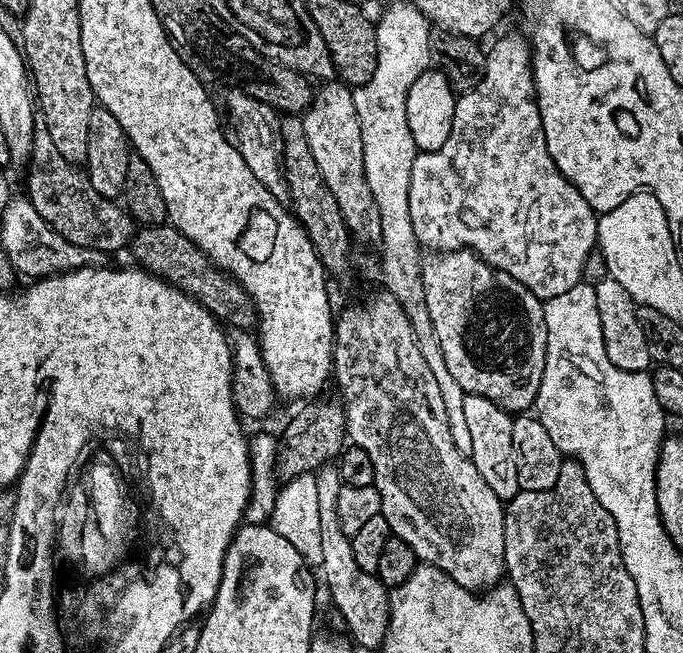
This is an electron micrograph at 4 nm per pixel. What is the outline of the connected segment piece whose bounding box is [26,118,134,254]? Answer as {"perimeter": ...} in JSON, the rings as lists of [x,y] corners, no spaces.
{"perimeter":[[[42,118],[34,122],[34,150],[28,170],[28,199],[34,210],[38,210],[44,221],[55,232],[62,234],[66,242],[109,254],[115,254],[119,248],[127,249],[131,245],[134,235],[132,217],[113,197],[103,196],[94,190],[87,171],[66,162],[66,158],[56,153],[50,130],[46,130],[46,122]]]}

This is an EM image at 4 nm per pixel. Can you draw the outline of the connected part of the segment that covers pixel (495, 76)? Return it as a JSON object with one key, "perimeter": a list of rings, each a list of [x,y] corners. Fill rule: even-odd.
{"perimeter":[[[504,36],[486,52],[486,70],[484,76],[473,88],[461,91],[456,97],[454,110],[454,126],[450,130],[450,138],[446,138],[446,146],[442,150],[420,152],[417,155],[410,174],[410,222],[414,222],[414,234],[418,238],[421,249],[431,250],[436,254],[467,250],[481,256],[491,267],[500,272],[510,274],[522,286],[526,286],[542,302],[563,294],[566,290],[581,283],[584,267],[588,257],[593,255],[596,243],[596,222],[598,213],[578,194],[578,190],[558,170],[554,158],[550,158],[550,150],[546,146],[546,138],[542,130],[542,118],[536,105],[536,83],[532,77],[532,50],[527,39],[520,36]]]}

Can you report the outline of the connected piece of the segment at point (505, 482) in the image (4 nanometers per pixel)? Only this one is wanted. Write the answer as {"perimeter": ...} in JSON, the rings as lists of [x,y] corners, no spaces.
{"perimeter":[[[465,395],[462,411],[466,417],[466,430],[470,438],[470,459],[472,465],[482,474],[486,486],[498,494],[502,502],[514,499],[520,492],[518,466],[514,466],[513,417],[505,408],[499,408],[490,398]]]}

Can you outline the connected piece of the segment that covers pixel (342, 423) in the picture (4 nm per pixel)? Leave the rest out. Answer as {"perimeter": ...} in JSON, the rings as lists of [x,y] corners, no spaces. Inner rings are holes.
{"perimeter":[[[316,398],[311,402],[305,403],[304,408],[288,425],[284,428],[283,434],[279,437],[279,455],[276,458],[275,475],[281,481],[289,481],[298,475],[307,472],[315,473],[325,464],[335,461],[340,453],[346,447],[346,437],[348,434],[348,416],[344,413],[344,401],[340,398],[336,400],[324,400],[325,398]]]}

